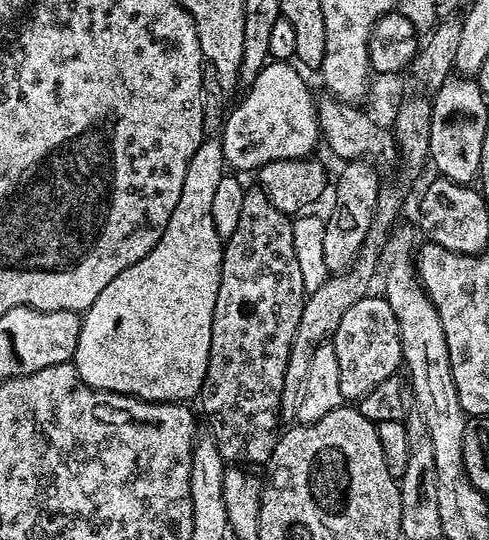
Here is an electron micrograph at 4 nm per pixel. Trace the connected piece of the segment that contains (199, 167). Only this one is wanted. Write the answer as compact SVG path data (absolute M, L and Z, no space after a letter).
M209 136L201 143L199 148L195 148L195 156L191 156L191 164L187 164L187 176L183 176L183 192L179 192L179 204L175 204L175 212L171 212L171 220L167 220L167 228L163 228L163 236L159 236L159 244L143 256L135 264L131 264L95 300L88 310L84 311L81 319L81 331L79 332L79 344L75 348L71 359L76 366L79 376L87 385L96 390L107 390L116 394L130 394L132 398L142 398L144 402L179 402L188 403L188 398L196 399L201 393L201 386L207 376L209 367L209 353L211 352L211 320L215 316L215 300L219 296L219 284L221 283L221 256L223 253L223 240L219 232L215 232L215 220L211 220L211 203L215 196L219 180L227 176L227 163L225 153L221 147L220 137Z

